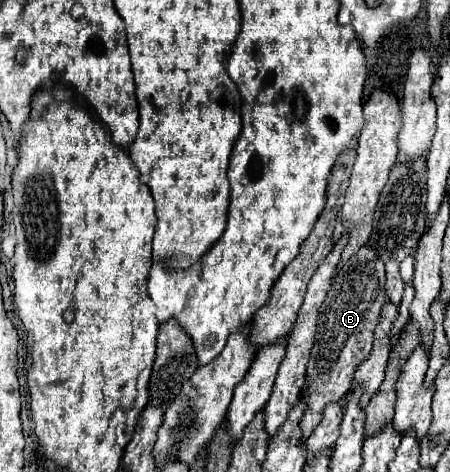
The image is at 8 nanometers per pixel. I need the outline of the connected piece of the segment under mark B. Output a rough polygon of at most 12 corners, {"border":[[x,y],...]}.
{"border":[[368,245],[334,277],[306,367],[304,439],[346,397],[386,301]]}

